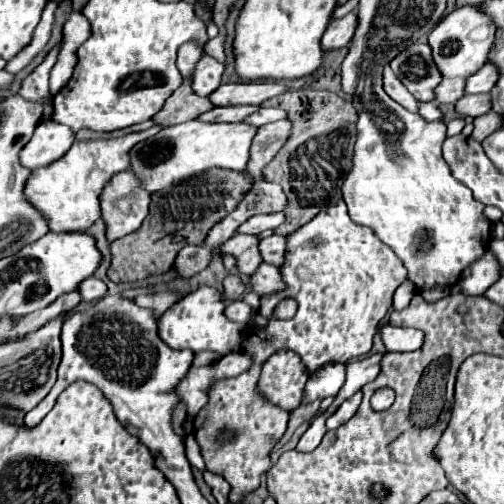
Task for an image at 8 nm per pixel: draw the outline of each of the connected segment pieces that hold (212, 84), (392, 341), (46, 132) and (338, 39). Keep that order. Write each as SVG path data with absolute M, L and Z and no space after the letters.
M204 54L194 72L194 82L192 82L194 92L202 96L210 96L222 84L222 74L224 74L224 64Z
M384 324L380 332L388 352L414 352L424 344L424 332L418 328L396 328Z
M44 120L34 132L32 140L24 146L20 154L20 162L30 170L48 166L70 150L74 138L76 134L72 132L70 126L58 124L54 120Z
M352 10L344 18L334 18L322 36L322 48L332 50L332 48L344 48L350 44L354 32L358 26L358 10Z

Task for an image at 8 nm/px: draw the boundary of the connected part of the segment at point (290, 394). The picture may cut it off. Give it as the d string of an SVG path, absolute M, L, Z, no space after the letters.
M278 350L262 364L262 374L256 390L270 404L286 412L294 412L304 398L304 386L308 378L310 372L296 352Z

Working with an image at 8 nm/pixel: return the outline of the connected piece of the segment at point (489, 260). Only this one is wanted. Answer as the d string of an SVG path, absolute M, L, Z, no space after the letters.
M486 248L484 254L462 272L462 278L458 282L462 288L462 294L466 296L484 294L500 278L500 272L502 272L502 266L496 254L490 248Z

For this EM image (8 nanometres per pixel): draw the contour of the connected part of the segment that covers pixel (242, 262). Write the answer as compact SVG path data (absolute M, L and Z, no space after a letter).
M236 234L234 238L230 238L222 246L222 250L226 250L228 254L234 254L236 256L236 260L238 260L236 266L238 266L240 274L252 276L256 272L256 268L262 264L258 242L260 242L258 236L252 236L252 234Z

